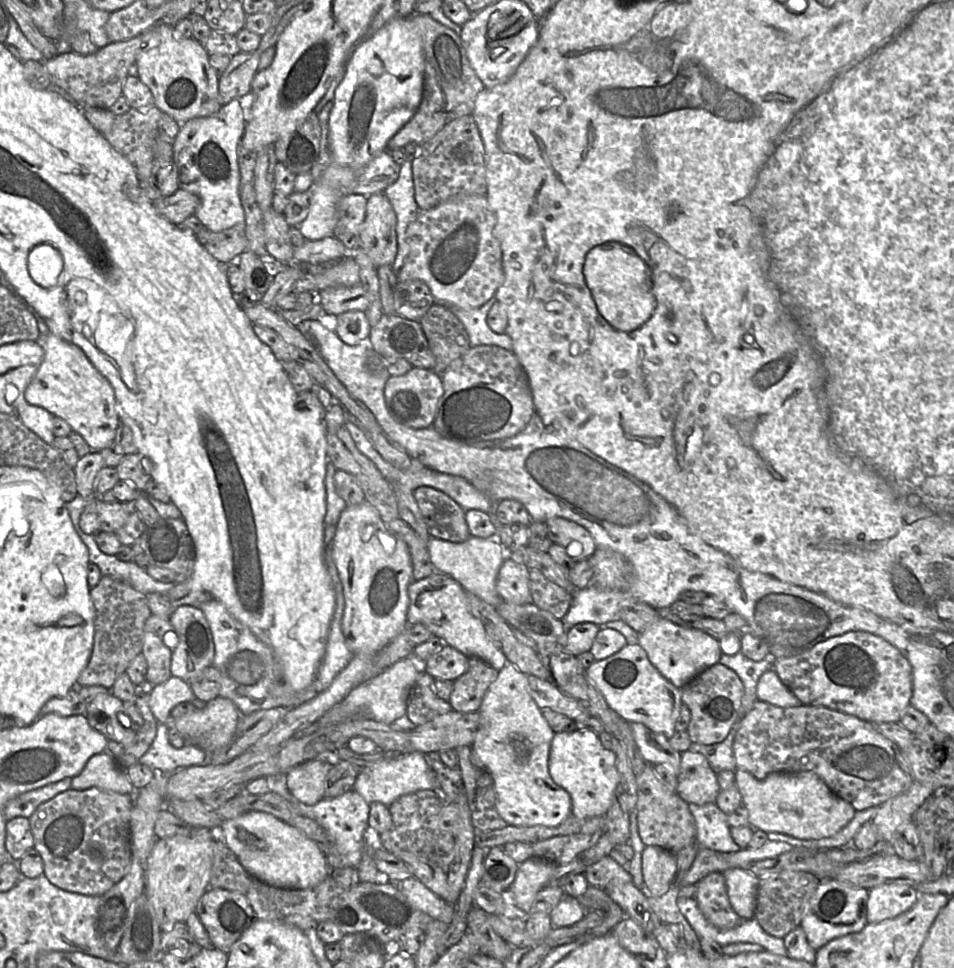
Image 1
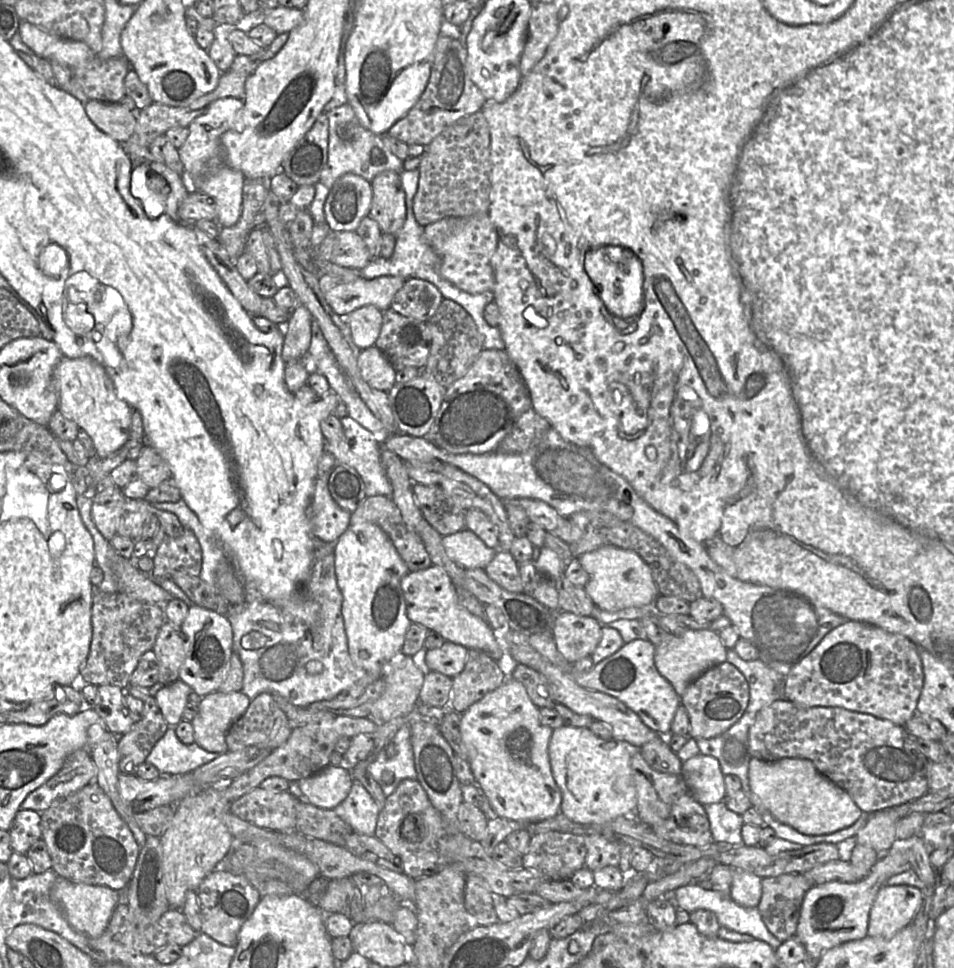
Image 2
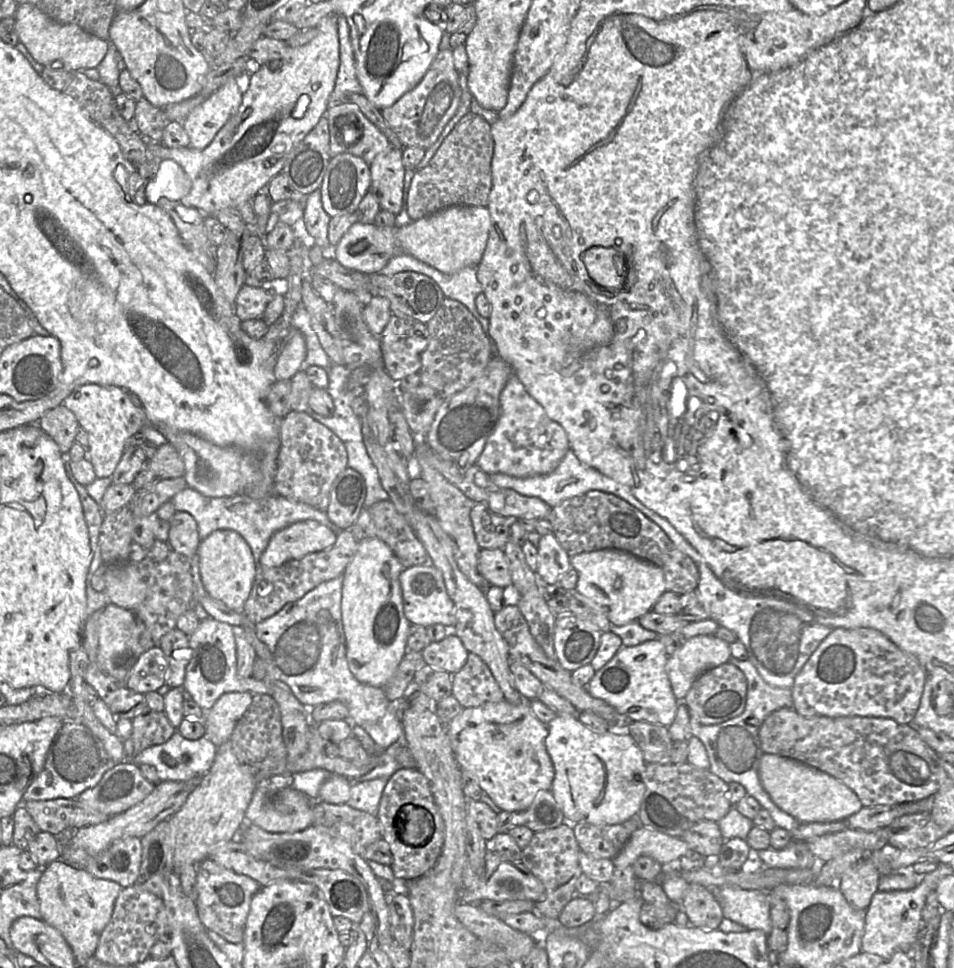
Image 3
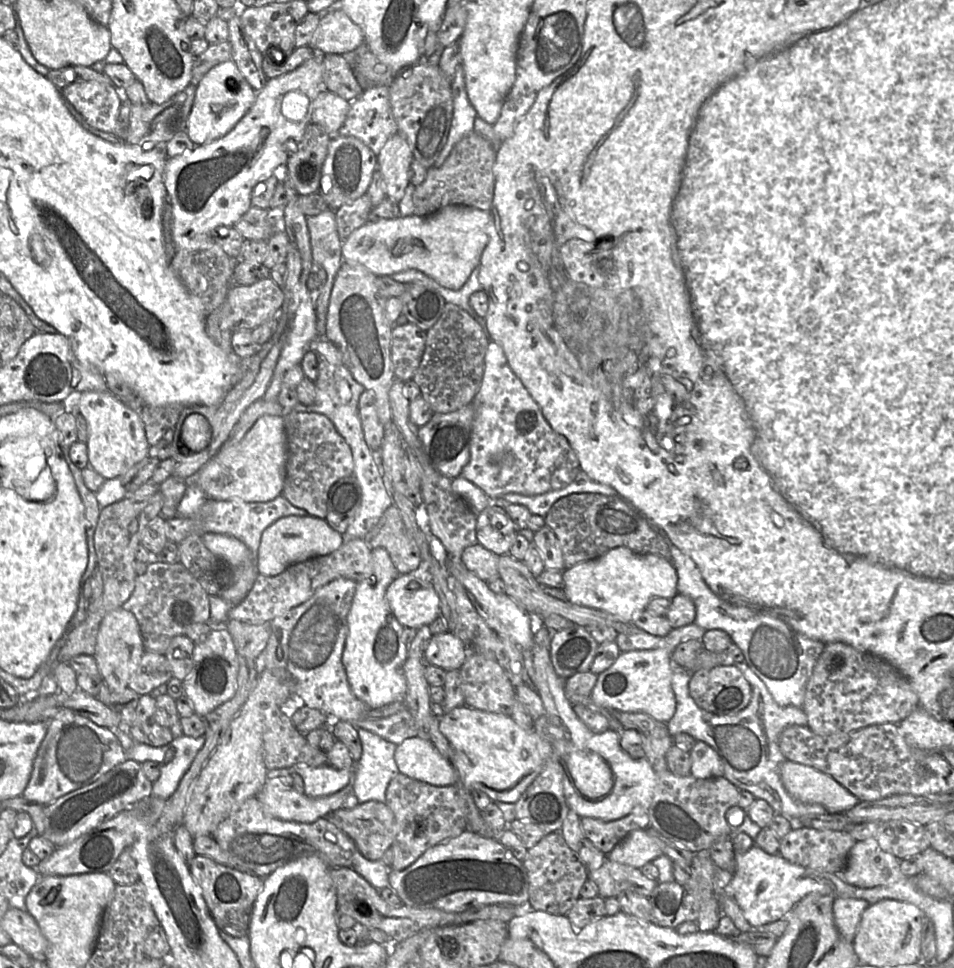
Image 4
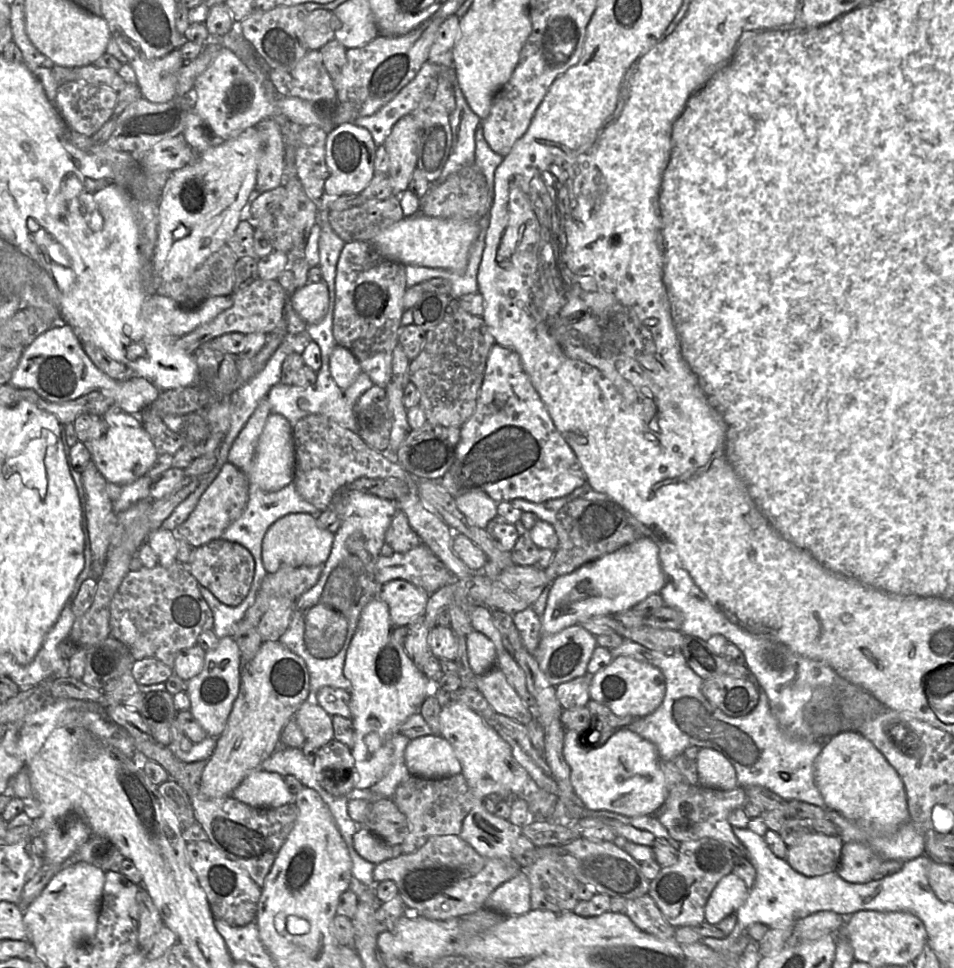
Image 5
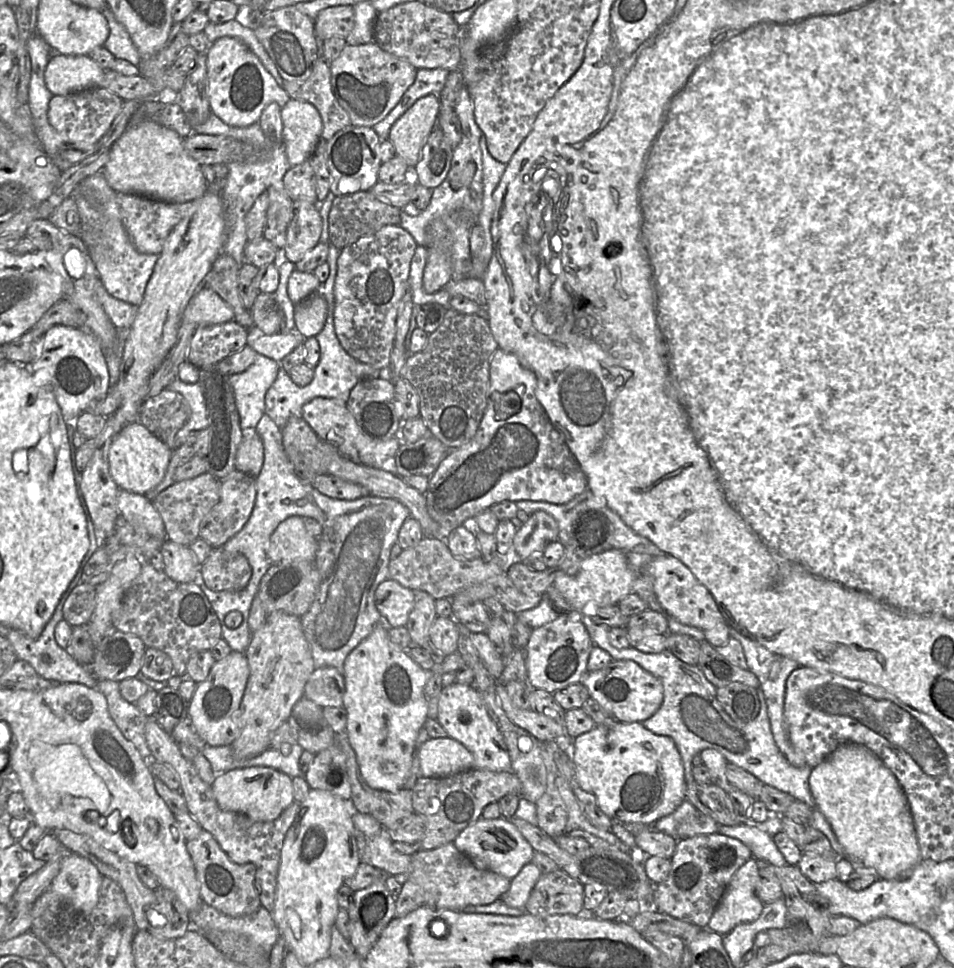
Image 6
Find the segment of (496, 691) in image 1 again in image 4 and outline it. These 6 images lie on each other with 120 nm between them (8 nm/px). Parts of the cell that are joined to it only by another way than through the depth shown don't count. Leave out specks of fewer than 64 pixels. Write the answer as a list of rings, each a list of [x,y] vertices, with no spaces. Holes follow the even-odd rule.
[[[466,705],[443,714],[440,717],[440,730],[453,748],[453,766],[457,770],[458,780],[470,792],[476,789],[482,790],[493,801],[516,803],[541,772],[552,754],[550,742],[541,738],[535,730],[524,730],[511,716],[487,712]]]

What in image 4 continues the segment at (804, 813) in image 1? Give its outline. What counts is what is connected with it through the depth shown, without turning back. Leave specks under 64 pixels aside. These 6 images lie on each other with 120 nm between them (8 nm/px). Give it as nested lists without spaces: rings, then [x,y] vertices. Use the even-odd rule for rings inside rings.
[[[786,759],[780,765],[780,776],[790,795],[805,803],[820,804],[830,814],[845,813],[859,802],[832,776],[805,764]]]

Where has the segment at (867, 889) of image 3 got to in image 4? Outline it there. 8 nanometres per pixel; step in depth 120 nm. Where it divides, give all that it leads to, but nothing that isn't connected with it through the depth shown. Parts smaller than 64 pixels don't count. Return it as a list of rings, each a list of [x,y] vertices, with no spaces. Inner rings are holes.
[[[834,898],[833,918],[838,932],[849,942],[854,941],[863,912],[870,904],[863,899]]]

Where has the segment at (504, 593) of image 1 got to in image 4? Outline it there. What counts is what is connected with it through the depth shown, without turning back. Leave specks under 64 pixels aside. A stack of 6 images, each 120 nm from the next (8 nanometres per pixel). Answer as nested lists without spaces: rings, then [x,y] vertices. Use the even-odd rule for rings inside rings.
[[[479,542],[465,548],[461,559],[467,569],[488,583],[499,576],[499,555],[485,548]]]

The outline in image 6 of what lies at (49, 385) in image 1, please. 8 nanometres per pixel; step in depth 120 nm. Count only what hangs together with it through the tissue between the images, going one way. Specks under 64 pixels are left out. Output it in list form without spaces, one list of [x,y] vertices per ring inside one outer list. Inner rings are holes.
[[[139,420],[123,427],[113,438],[109,453],[109,470],[119,489],[145,495],[163,479],[172,451],[163,441],[152,434]]]

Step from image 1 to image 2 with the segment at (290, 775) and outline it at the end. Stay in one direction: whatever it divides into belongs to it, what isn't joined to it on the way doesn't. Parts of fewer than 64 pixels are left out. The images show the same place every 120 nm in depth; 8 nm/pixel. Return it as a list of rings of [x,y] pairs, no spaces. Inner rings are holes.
[[[330,764],[298,783],[302,799],[318,808],[333,810],[348,796],[354,778],[347,768]]]

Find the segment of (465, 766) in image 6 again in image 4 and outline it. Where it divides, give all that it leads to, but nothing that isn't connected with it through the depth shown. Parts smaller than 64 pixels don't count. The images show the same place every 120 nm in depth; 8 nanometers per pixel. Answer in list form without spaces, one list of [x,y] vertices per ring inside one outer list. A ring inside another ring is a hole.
[[[412,737],[399,744],[395,751],[399,772],[434,786],[456,784],[458,773],[429,739]]]

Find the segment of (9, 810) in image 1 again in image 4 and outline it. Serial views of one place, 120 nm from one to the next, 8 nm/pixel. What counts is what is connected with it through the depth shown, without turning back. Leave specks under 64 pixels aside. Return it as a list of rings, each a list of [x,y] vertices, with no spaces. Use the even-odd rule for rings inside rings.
[[[61,710],[48,722],[46,735],[37,751],[29,782],[22,796],[47,805],[85,785],[91,784],[114,767],[127,761],[118,738],[108,729],[71,711]]]

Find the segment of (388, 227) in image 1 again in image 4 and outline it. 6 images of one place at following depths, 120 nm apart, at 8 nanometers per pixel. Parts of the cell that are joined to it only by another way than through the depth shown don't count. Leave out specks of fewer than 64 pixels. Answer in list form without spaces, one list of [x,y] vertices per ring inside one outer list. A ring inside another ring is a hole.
[[[394,134],[377,155],[377,169],[381,172],[386,197],[399,203],[410,183],[409,168],[414,160],[410,146],[400,134]]]

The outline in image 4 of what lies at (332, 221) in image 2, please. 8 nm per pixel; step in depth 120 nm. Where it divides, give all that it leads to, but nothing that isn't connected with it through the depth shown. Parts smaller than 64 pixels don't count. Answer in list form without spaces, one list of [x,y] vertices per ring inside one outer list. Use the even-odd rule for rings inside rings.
[[[333,136],[322,168],[319,193],[328,207],[336,211],[365,193],[377,169],[377,155],[361,140],[352,136]]]

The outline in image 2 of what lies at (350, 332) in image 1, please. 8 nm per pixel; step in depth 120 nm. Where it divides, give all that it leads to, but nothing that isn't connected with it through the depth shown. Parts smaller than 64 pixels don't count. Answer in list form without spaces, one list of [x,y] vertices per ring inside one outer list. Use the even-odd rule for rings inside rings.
[[[365,305],[346,317],[353,343],[364,350],[375,346],[380,334],[383,312],[373,305]]]

